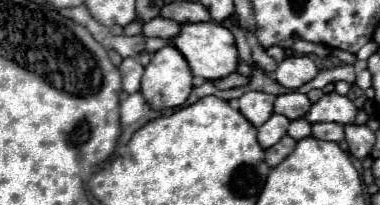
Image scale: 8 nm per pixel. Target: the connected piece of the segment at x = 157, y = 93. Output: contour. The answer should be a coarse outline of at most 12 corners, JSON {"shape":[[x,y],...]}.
{"shape":[[168,44],[152,54],[142,96],[154,110],[182,106],[192,70]]}

